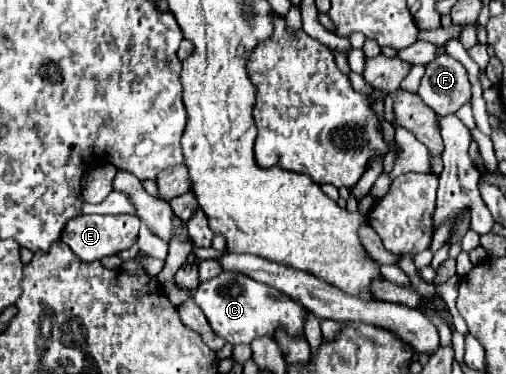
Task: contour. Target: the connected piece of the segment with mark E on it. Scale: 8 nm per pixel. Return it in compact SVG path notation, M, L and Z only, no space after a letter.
M79 215L67 223L61 239L81 261L99 261L107 255L117 255L119 251L133 247L139 227L141 223L137 215Z

